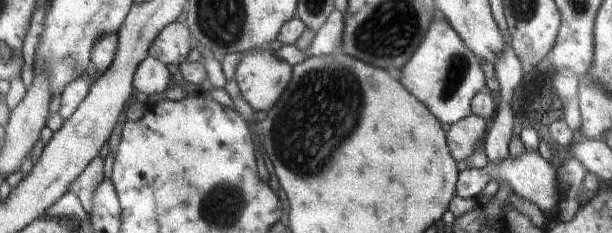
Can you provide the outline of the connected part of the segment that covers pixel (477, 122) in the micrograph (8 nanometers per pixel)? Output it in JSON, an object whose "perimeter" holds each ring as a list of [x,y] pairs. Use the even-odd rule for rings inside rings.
{"perimeter":[[[472,113],[455,124],[447,132],[447,143],[452,158],[463,162],[477,149],[477,143],[485,136],[486,121]]]}

